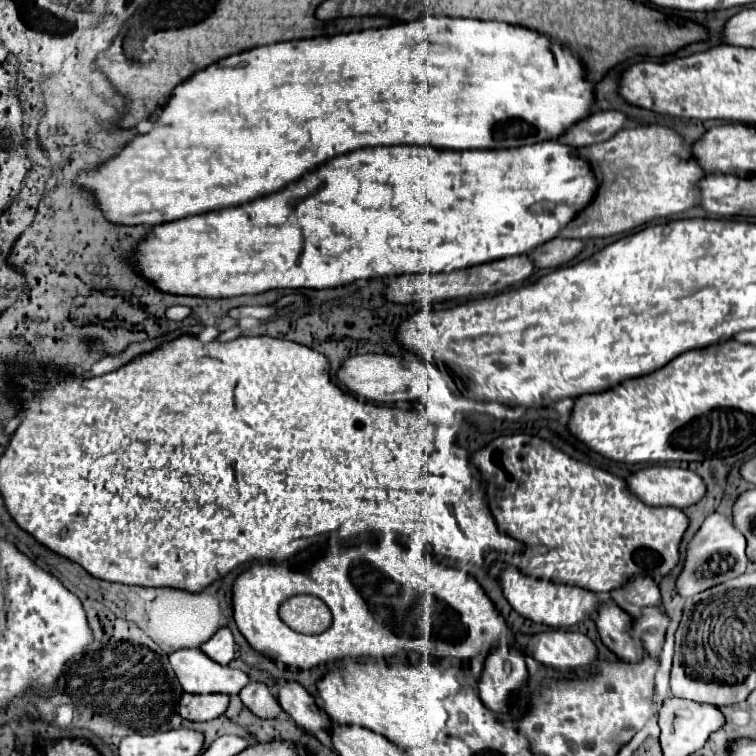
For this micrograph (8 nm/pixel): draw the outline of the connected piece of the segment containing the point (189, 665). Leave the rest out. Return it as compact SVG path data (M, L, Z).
M181 649L169 655L169 663L185 693L225 693L239 695L249 677L231 667L223 667L209 659L201 649Z

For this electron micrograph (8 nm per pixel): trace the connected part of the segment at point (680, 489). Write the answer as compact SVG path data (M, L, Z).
M646 466L631 473L625 481L629 491L645 505L685 509L705 495L705 483L697 473L675 466Z

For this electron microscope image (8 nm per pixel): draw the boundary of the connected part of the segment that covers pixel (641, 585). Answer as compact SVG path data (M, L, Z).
M635 577L631 585L623 585L623 589L615 589L611 599L629 615L637 617L641 607L661 605L661 595L657 583L651 577Z

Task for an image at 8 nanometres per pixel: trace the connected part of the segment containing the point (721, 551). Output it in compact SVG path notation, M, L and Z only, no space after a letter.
M711 513L693 539L687 543L687 555L683 559L683 567L675 579L675 591L679 597L693 597L709 587L715 587L727 579L739 577L747 569L745 557L745 537L733 527L729 517L719 513Z

